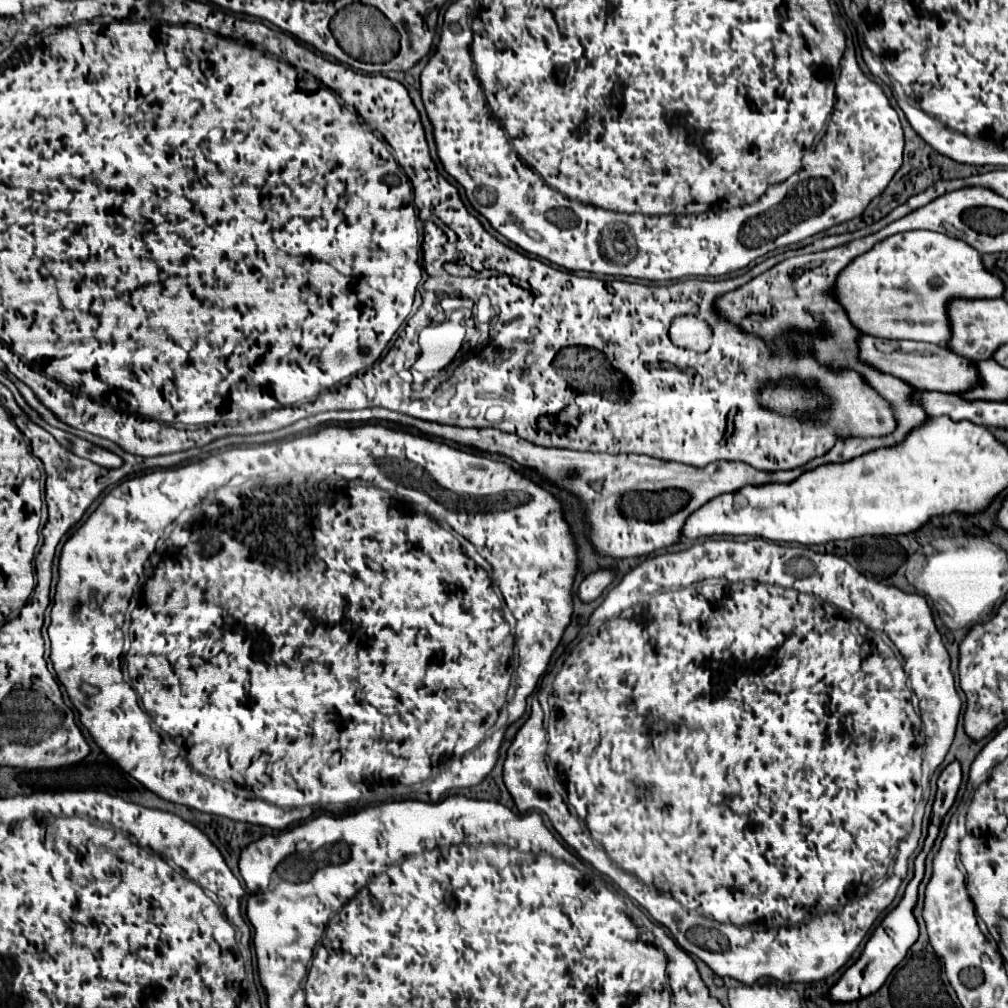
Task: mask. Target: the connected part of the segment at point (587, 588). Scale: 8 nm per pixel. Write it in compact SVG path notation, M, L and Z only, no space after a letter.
M598 570L590 576L586 576L578 588L578 598L584 604L594 602L602 594L602 590L612 582L612 578L614 578L614 570Z

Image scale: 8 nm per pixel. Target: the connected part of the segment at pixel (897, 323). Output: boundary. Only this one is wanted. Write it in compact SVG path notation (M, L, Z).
M912 230L906 234L894 234L878 242L870 252L858 256L848 264L846 272L838 276L836 296L844 304L848 318L862 330L880 338L906 338L932 342L946 346L952 338L948 304L952 300L978 300L978 298L1000 298L1006 288L998 274L984 268L982 254L976 252L962 240L948 238L928 230Z

